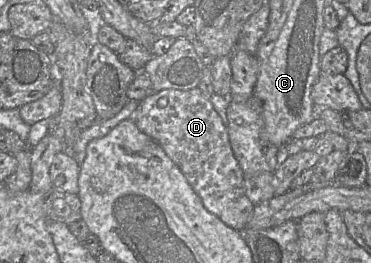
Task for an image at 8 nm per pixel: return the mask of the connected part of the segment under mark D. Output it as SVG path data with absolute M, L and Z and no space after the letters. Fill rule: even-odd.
M198 87L190 90L163 89L154 92L139 102L130 119L141 132L159 144L178 166L209 212L216 215L227 226L239 232L245 230L255 206L246 195L243 172L231 148L228 129L210 100Z

